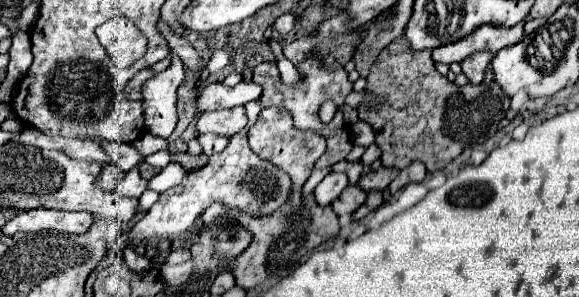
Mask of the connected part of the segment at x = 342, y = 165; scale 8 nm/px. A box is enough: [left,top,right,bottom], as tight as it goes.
[332,160,362,184]

